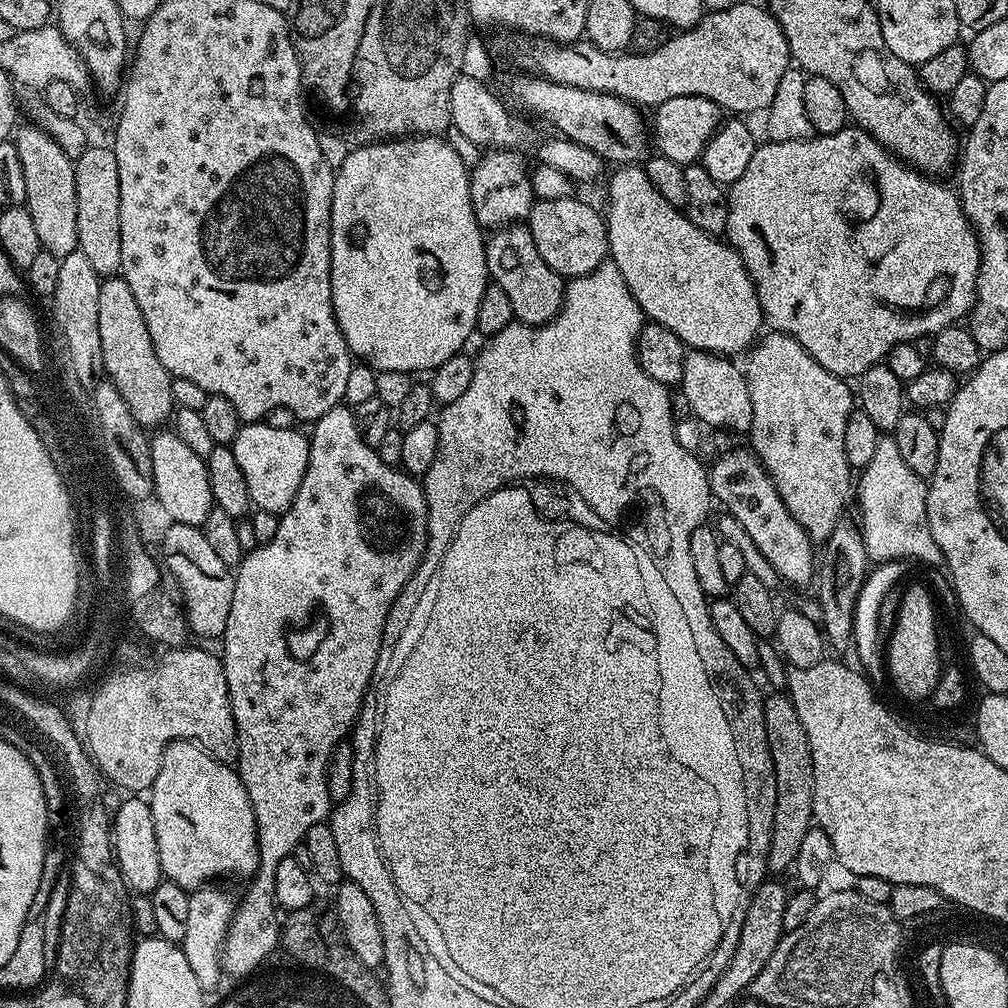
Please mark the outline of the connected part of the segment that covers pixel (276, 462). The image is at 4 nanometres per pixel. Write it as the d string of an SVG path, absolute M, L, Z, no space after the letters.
M248 422L238 430L231 442L234 458L246 477L246 490L250 490L253 505L262 511L282 514L294 502L298 486L308 465L309 437L292 428L279 428L272 422Z

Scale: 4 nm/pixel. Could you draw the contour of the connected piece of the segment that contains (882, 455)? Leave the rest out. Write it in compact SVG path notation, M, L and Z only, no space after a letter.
M881 435L870 462L859 473L860 520L858 527L864 536L869 561L921 560L924 564L944 564L942 550L930 534L930 522L926 518L928 486L925 477L914 474L898 451L895 435Z

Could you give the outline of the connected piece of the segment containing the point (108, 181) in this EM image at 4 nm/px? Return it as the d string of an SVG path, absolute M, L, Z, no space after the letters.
M90 146L74 163L74 186L78 190L78 251L86 254L90 266L94 266L100 277L117 275L122 262L118 158L111 147Z

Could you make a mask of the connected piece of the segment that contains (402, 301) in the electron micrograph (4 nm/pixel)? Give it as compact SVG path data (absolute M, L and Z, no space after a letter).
M422 136L415 138L397 138L383 142L368 142L363 146L351 149L340 168L334 172L334 190L332 191L332 209L330 210L330 294L334 306L334 318L342 330L342 338L346 338L346 346L352 351L357 361L366 363L377 372L386 370L402 370L419 374L431 373L446 358L454 358L465 351L464 343L476 332L478 318L478 302L482 302L482 294L490 283L486 266L485 233L480 223L474 218L474 210L470 202L469 169L464 169L464 160L440 136Z

